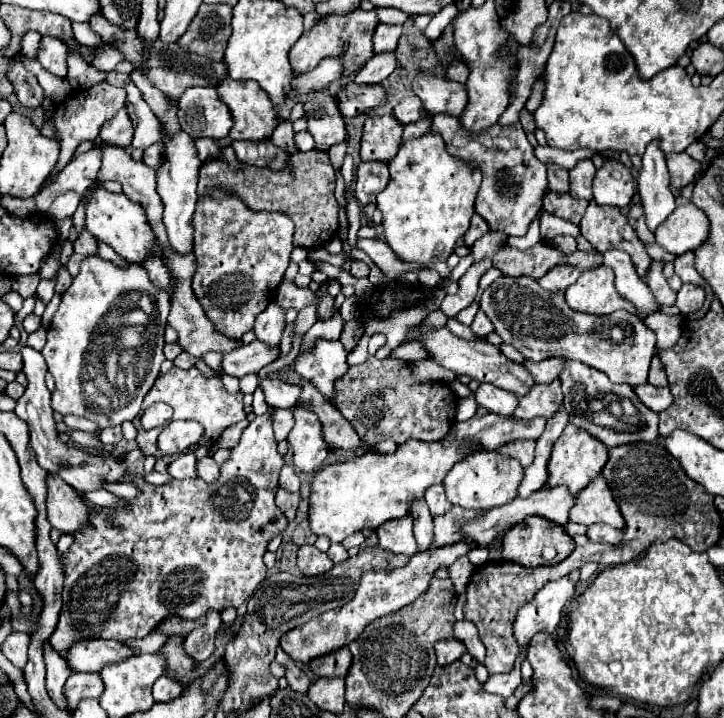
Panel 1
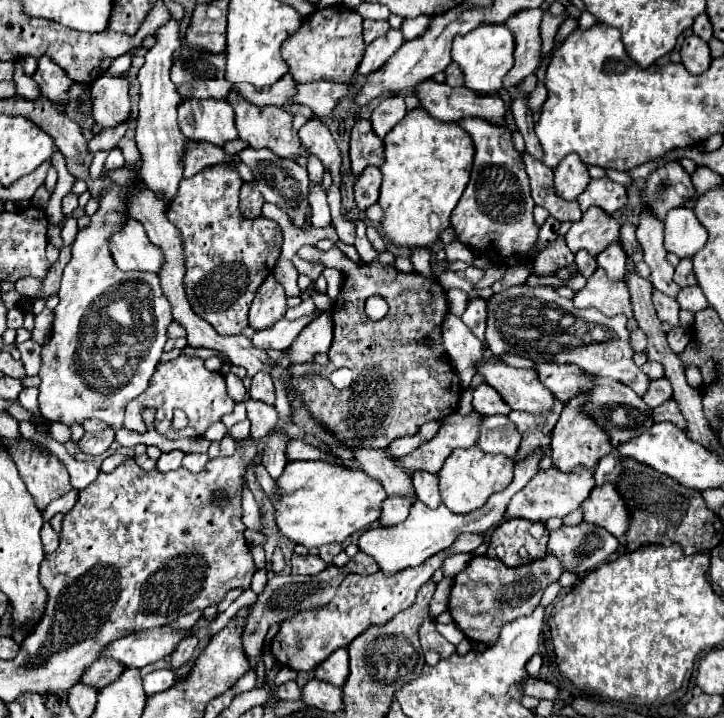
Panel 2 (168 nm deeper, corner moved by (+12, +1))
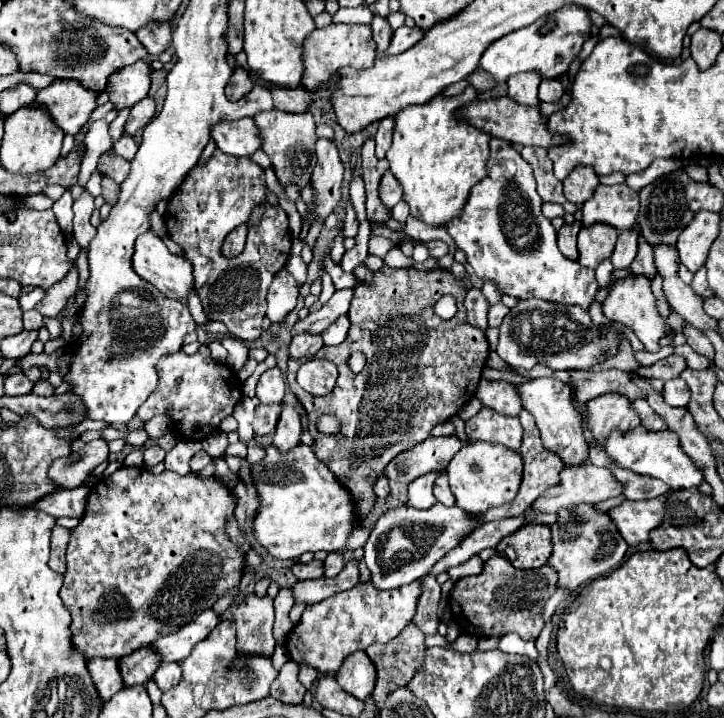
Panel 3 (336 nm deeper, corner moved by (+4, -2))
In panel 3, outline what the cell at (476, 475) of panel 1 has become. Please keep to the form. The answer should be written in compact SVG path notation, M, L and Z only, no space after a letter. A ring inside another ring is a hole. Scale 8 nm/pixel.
M470 443L464 451L454 455L446 473L456 505L470 515L480 515L490 507L504 505L516 497L522 481L522 457L516 451L508 451L506 447L496 447L492 443Z

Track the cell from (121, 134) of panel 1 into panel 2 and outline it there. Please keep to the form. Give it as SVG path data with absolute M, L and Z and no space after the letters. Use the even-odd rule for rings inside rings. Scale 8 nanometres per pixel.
M102 74L90 86L94 98L94 120L102 124L102 128L112 128L130 114L130 96L128 96L128 80L122 76Z

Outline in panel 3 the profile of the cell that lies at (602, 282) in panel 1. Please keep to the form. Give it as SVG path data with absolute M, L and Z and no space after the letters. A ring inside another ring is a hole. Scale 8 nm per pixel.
M630 275L630 277L618 279L610 287L608 297L602 301L602 313L610 321L616 321L616 323L622 323L622 325L630 327L650 353L658 351L658 339L664 335L664 321L658 315L656 299L654 299L654 295L650 291L650 279L648 277L644 277L644 275Z

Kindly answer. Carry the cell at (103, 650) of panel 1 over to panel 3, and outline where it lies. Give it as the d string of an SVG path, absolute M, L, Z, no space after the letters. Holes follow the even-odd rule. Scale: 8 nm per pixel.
M212 609L202 611L192 623L180 627L180 631L156 639L152 643L152 651L158 655L160 663L178 663L190 655L196 643L208 637L218 621L220 617Z

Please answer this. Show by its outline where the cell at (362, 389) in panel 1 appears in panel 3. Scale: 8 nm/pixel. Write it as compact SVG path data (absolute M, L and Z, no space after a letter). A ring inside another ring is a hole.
M364 263L354 269L354 277L358 283L354 285L354 299L350 303L348 319L350 319L350 331L344 343L336 347L322 347L314 357L316 359L330 359L338 367L338 381L332 393L326 397L314 397L306 393L296 383L296 359L288 361L288 385L292 393L298 397L302 407L308 415L308 431L314 437L314 453L316 457L326 463L334 475L356 495L360 497L360 511L366 515L372 511L376 495L372 493L372 481L384 473L386 465L402 451L412 449L416 443L430 437L430 431L444 423L446 419L452 419L458 415L458 411L470 401L476 393L476 385L482 377L482 369L488 359L488 341L486 335L472 327L466 321L466 309L462 305L466 291L472 287L468 281L468 275L464 281L456 279L446 269L434 269L434 271L418 271L414 267L408 269L392 269L384 265L378 271L370 271ZM450 293L456 299L458 315L452 319L440 319L434 313L436 301ZM352 353L364 353L366 355L366 367L360 373L350 371L348 359ZM322 415L332 415L340 421L340 431L336 435L320 433L316 423Z

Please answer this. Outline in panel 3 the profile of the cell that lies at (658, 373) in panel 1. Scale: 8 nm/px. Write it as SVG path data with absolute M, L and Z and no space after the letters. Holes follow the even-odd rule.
M670 355L662 361L656 361L654 365L650 367L642 367L642 369L636 369L635 373L640 373L648 379L660 379L660 381L668 381L668 379L674 379L678 377L682 371L686 369L686 361L678 355Z

